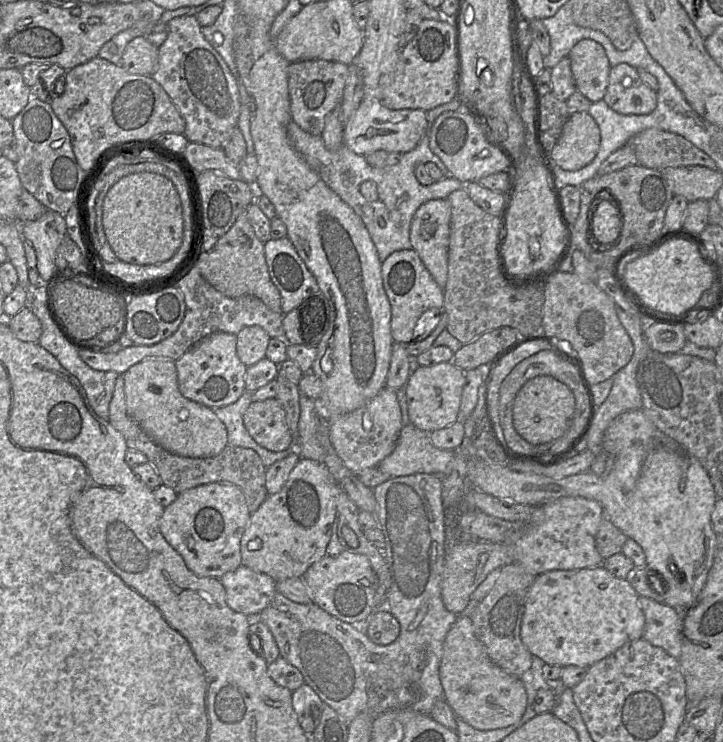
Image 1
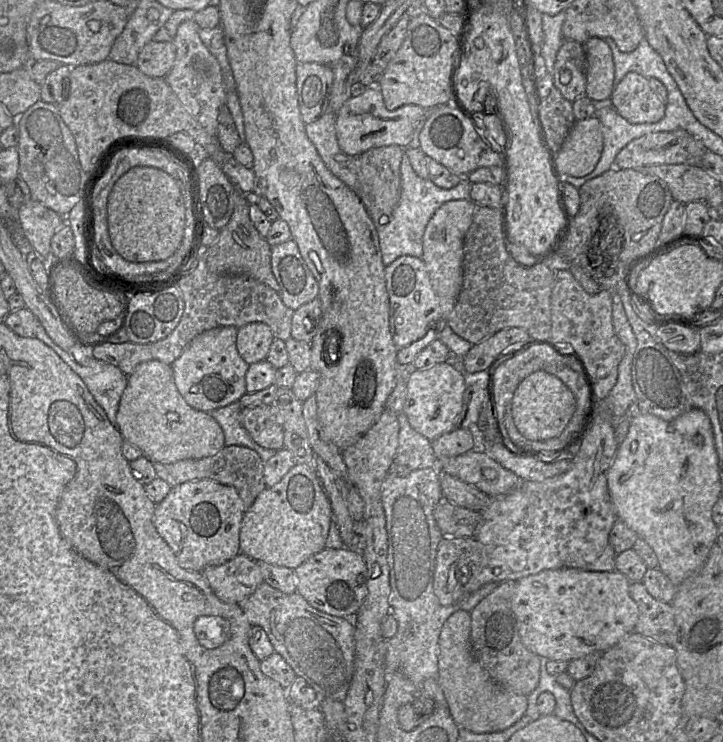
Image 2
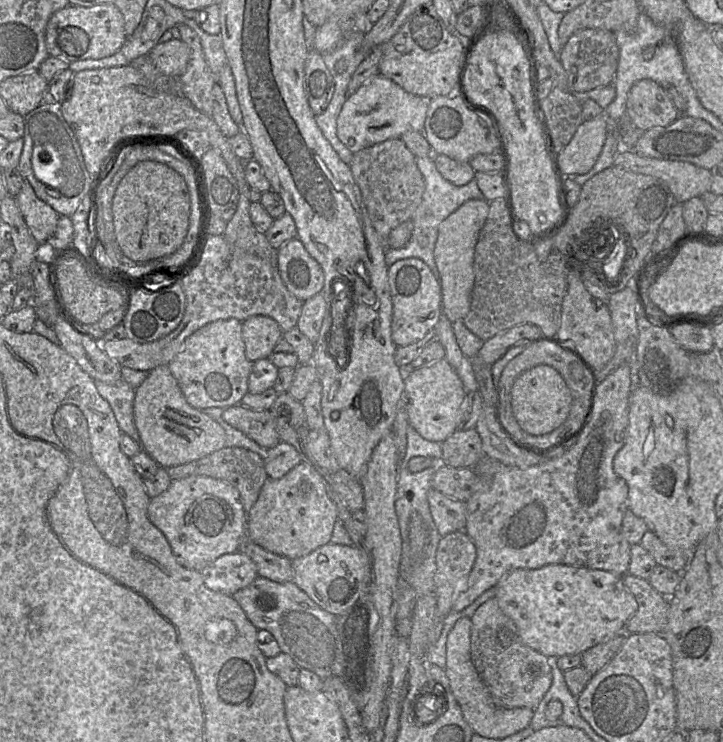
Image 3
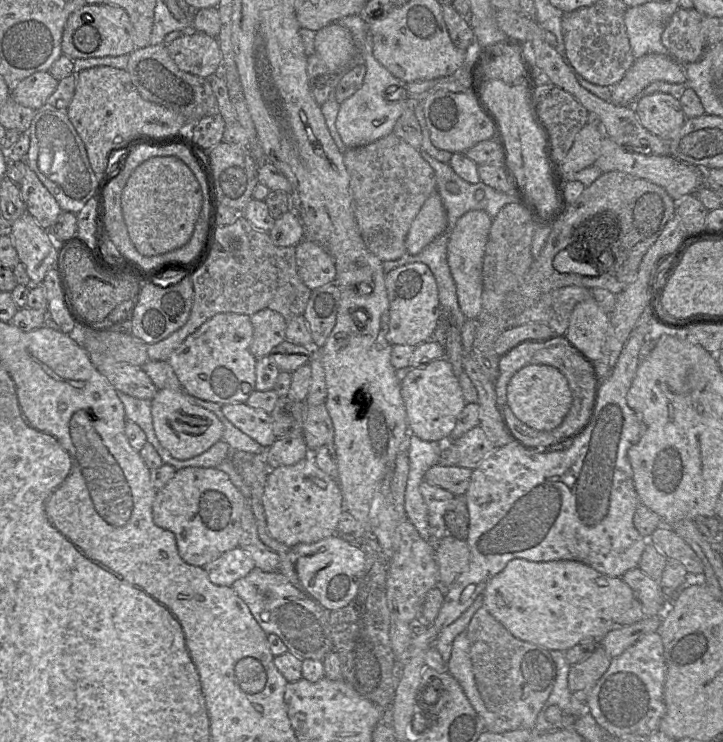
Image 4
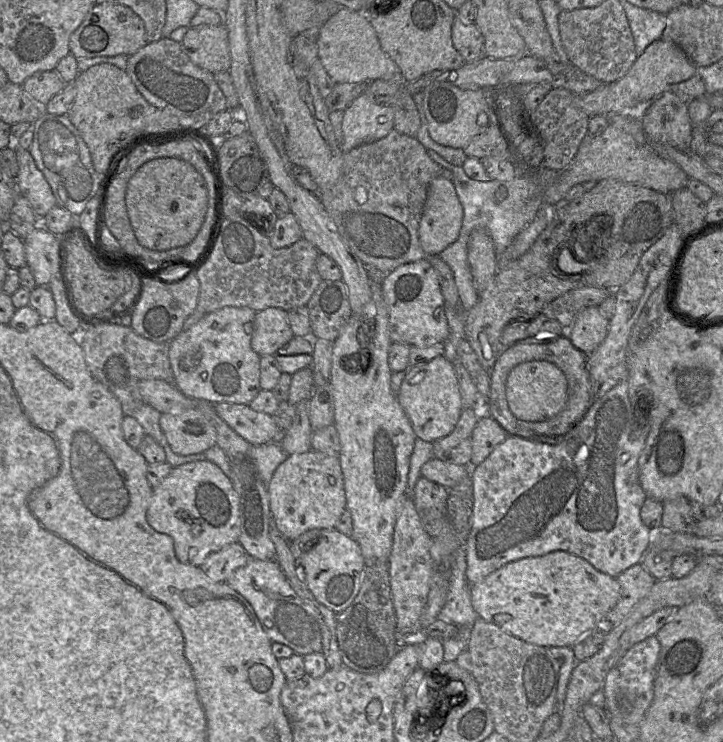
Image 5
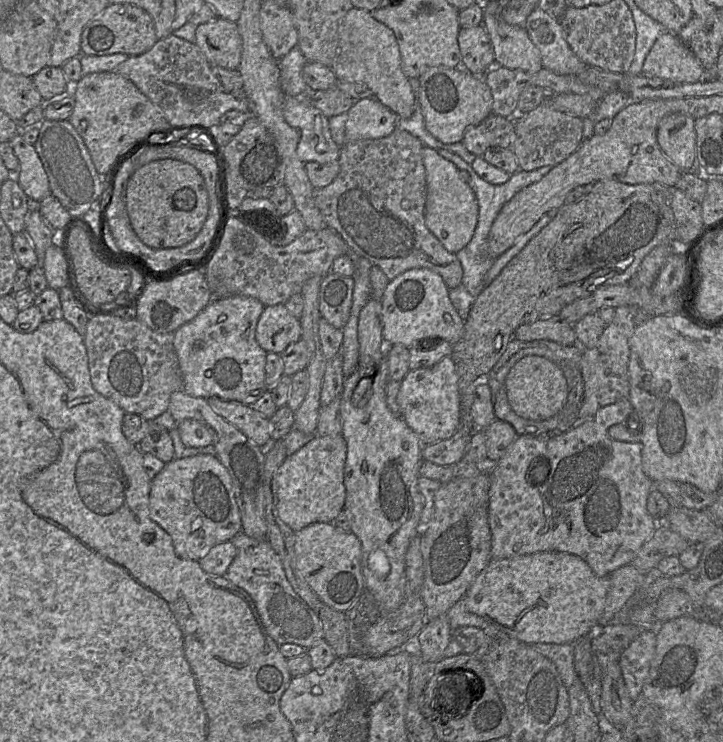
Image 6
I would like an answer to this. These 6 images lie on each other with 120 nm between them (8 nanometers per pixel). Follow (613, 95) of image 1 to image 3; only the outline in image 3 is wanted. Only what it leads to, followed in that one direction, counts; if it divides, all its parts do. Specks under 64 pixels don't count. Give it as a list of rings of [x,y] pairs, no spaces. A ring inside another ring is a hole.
[[[651,79],[639,80],[629,90],[626,116],[642,131],[668,126],[680,115],[664,88]]]

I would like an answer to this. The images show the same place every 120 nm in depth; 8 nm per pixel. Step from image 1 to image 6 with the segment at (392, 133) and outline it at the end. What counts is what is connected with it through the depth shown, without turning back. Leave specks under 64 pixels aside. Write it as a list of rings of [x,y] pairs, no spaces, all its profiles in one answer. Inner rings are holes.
[[[374,97],[357,100],[347,112],[344,142],[387,137],[397,121],[397,115]]]

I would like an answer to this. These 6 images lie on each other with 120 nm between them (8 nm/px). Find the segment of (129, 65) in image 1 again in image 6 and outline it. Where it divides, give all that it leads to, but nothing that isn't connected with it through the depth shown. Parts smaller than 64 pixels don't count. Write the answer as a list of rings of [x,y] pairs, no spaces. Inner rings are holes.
[[[217,17],[196,28],[194,42],[211,66],[237,70],[242,39],[236,23]]]

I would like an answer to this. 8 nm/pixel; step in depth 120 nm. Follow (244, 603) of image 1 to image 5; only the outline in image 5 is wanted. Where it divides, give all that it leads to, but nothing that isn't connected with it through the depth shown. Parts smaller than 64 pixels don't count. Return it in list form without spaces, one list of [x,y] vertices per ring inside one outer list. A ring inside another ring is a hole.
[[[239,542],[231,543],[207,556],[200,568],[213,582],[225,582],[231,573],[244,566],[249,557]]]

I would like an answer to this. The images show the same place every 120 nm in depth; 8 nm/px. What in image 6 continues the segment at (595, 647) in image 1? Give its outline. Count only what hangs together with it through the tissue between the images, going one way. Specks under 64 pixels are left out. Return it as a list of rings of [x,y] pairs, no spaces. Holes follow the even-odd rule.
[[[538,552],[529,555],[523,555],[505,559],[491,559],[486,567],[474,579],[463,597],[466,609],[485,621],[506,633],[509,637],[518,640],[524,644],[532,645],[537,643],[564,644],[573,643],[581,636],[594,633],[597,628],[597,622],[603,613],[606,597],[609,591],[609,577],[597,576],[589,565],[579,556],[563,552]]]

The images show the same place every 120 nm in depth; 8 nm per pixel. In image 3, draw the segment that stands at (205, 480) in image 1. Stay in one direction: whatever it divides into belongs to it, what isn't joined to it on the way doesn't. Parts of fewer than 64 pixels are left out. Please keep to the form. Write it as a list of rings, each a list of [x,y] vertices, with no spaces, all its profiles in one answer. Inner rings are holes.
[[[223,447],[199,460],[187,464],[167,468],[171,480],[177,480],[188,476],[208,476],[223,480],[234,486],[239,494],[241,503],[246,513],[256,502],[260,490],[268,478],[264,459],[255,452],[240,447]]]

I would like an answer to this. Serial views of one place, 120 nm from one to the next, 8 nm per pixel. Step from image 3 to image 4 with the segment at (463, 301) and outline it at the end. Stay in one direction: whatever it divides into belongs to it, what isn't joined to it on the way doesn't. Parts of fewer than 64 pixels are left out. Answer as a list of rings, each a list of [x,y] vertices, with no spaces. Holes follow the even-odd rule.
[[[471,210],[456,222],[447,244],[447,261],[453,277],[459,307],[466,319],[476,319],[482,307],[482,267],[492,218],[484,210]]]

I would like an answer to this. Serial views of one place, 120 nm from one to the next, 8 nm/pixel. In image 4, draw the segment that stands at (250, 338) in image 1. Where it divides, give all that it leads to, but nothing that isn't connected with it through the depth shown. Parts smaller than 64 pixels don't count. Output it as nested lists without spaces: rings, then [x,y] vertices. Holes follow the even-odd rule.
[[[262,309],[250,316],[253,336],[250,351],[256,359],[268,356],[286,339],[287,320],[278,312]]]

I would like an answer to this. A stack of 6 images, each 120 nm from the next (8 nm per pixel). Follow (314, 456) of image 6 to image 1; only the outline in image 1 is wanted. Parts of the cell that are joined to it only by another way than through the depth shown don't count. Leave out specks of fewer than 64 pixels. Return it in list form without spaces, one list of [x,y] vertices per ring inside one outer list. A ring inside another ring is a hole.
[[[300,458],[282,489],[276,494],[268,495],[261,506],[252,513],[241,538],[241,565],[267,574],[276,582],[302,578],[314,563],[326,555],[342,491],[342,487],[324,462]]]

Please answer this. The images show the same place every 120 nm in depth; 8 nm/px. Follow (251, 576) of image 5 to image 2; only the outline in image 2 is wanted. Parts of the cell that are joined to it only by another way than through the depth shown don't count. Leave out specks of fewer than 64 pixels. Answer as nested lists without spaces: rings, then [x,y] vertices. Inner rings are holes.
[[[266,582],[261,583],[255,592],[239,605],[252,626],[260,626],[266,631],[275,653],[287,661],[298,677],[304,678],[313,687],[320,689],[326,699],[344,702],[358,670],[356,618],[327,614],[314,607],[299,592],[286,594]]]

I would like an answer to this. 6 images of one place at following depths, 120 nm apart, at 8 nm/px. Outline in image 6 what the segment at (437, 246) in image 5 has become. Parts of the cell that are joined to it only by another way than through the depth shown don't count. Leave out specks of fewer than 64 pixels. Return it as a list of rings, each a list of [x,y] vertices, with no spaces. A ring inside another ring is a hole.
[[[424,146],[422,158],[426,172],[425,224],[447,251],[456,254],[470,242],[475,232],[479,217],[477,198],[469,183],[460,177],[455,164],[440,156],[435,149]]]

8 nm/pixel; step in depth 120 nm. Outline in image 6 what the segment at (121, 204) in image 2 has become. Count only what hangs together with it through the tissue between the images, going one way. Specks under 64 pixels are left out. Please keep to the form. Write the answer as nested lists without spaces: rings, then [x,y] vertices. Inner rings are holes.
[[[162,159],[137,169],[126,187],[126,208],[140,240],[152,248],[182,246],[195,238],[209,211],[209,194],[200,172],[193,165]]]

